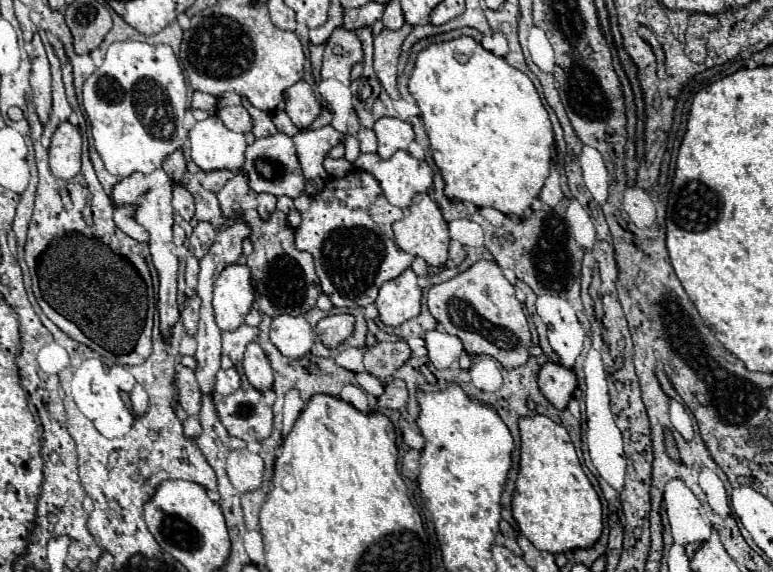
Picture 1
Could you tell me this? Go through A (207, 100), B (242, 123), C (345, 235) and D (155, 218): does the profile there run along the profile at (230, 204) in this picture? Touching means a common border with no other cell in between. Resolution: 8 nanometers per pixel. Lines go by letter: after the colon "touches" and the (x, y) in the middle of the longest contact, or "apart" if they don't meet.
A: apart
B: apart
C: apart
D: apart

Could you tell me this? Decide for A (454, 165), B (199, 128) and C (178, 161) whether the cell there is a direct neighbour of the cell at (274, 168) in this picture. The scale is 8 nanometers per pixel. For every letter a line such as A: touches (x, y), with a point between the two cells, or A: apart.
A: apart
B: touches (244, 156)
C: apart

